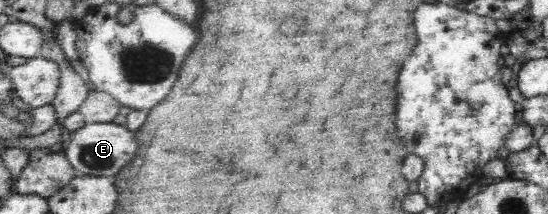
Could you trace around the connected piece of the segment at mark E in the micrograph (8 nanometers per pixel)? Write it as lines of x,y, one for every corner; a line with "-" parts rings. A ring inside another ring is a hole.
85,123
83,128
72,131
70,134
67,159
77,174
89,176
114,177
123,166
129,164
129,160
137,152
137,142
133,132
125,125
115,123

